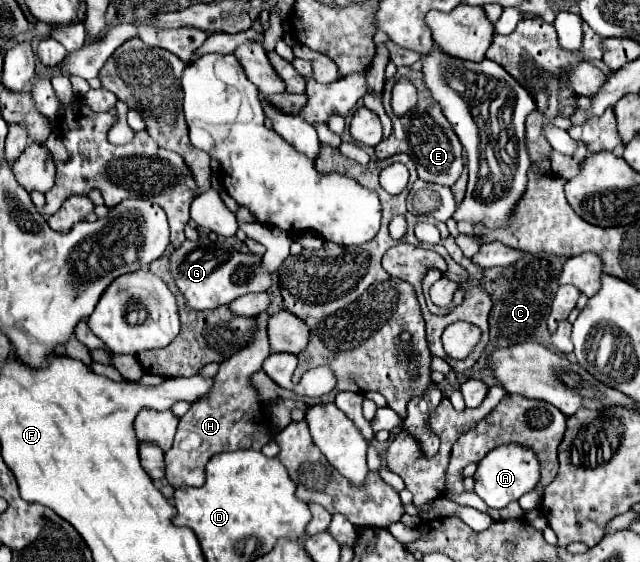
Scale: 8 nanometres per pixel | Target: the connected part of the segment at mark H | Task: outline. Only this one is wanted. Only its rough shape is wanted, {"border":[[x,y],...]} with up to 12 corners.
{"border":[[268,311],[180,417],[164,457],[172,487],[204,485],[216,453],[262,449],[250,382],[270,355]]}

